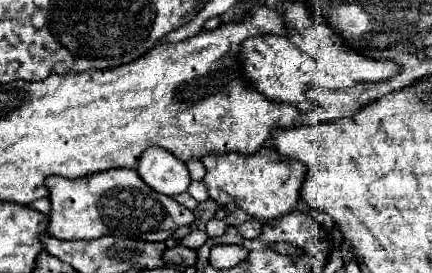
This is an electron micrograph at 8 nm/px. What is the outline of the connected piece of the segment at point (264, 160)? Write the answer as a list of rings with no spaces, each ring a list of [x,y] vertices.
[[[260,148],[252,156],[242,154],[212,154],[212,158],[202,158],[206,166],[204,184],[208,194],[218,204],[234,202],[254,218],[280,218],[296,210],[300,202],[300,186],[304,184],[308,166],[280,154],[276,148]]]

